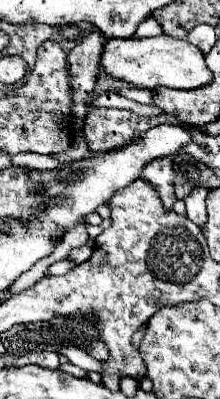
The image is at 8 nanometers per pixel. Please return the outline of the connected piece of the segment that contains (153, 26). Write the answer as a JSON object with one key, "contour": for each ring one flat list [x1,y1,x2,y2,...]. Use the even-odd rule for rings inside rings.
{"contour":[[148,17,144,23,138,25,134,37,154,37,163,34,160,24,153,17]]}

